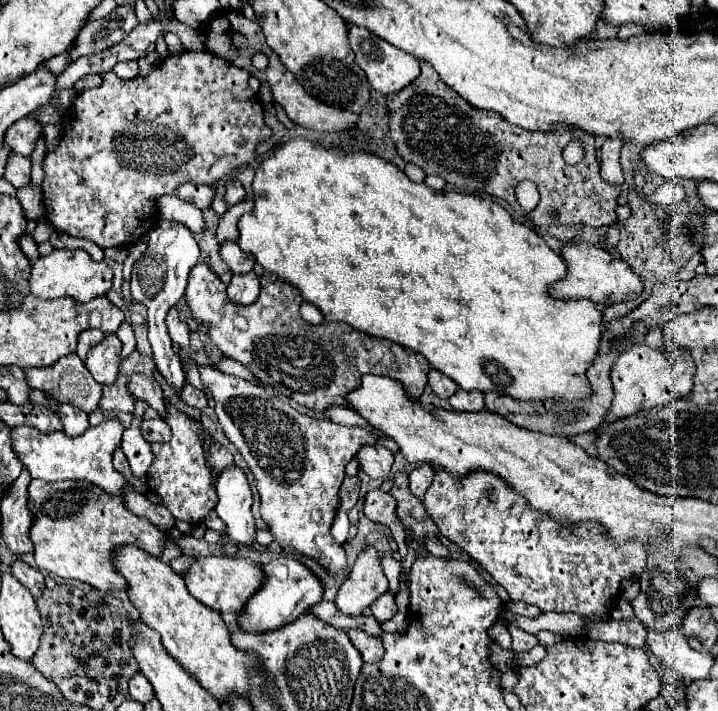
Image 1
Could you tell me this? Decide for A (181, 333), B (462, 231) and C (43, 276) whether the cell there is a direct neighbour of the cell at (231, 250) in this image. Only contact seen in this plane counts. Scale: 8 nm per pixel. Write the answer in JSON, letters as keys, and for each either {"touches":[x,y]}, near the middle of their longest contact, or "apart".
{"A":"apart","B":{"touches":[246,252]},"C":"apart"}

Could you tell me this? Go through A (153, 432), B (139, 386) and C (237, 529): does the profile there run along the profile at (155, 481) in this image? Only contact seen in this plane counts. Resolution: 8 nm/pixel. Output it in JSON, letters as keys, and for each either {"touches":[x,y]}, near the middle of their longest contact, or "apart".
{"A":{"touches":[170,435]},"B":{"touches":[166,410]},"C":{"touches":[217,497]}}

